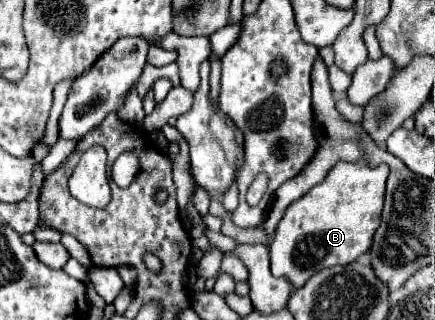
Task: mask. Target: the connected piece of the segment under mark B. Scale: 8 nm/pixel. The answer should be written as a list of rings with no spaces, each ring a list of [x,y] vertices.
[[[338,161],[326,179],[294,201],[280,219],[270,239],[272,275],[286,275],[292,287],[300,287],[316,271],[332,265],[348,265],[366,253],[380,225],[388,171],[388,165],[368,167],[364,161]]]

